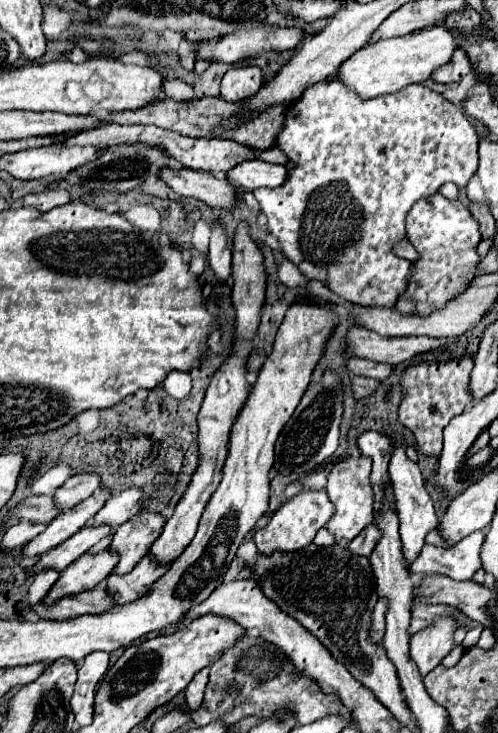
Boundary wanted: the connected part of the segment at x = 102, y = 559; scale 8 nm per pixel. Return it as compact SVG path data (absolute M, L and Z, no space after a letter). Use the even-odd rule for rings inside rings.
M103 549L97 555L89 553L81 555L61 573L53 589L47 593L45 603L53 603L65 595L75 595L95 587L113 573L115 565L117 565L117 555L113 555L113 551L109 549Z

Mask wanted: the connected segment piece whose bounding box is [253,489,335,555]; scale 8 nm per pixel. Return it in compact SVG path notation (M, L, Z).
M325 489L321 491L301 491L299 495L295 495L293 499L289 499L273 517L271 521L255 531L253 541L257 545L257 551L263 555L273 555L273 551L281 551L281 553L289 553L289 551L299 551L303 547L307 547L313 537L317 535L317 531L331 519L331 515L335 513L333 503L329 501Z

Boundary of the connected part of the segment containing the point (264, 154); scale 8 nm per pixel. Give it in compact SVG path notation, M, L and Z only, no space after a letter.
M274 146L271 149L267 149L264 151L255 149L255 153L257 153L258 159L273 164L285 165L289 161L285 153L282 152L277 146Z

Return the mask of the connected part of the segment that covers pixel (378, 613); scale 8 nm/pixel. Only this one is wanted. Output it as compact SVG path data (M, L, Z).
M379 597L377 607L373 607L373 635L369 635L369 639L373 639L373 643L381 643L381 635L385 635L385 599Z

